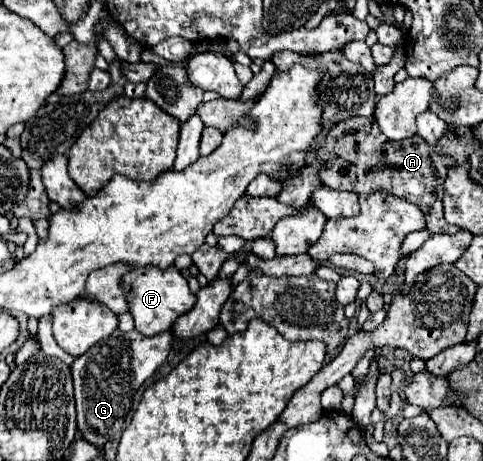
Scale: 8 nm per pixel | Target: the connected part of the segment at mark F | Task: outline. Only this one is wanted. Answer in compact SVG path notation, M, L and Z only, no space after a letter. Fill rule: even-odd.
M171 265L167 269L159 267L137 267L123 279L123 289L127 291L131 313L135 317L135 329L145 337L169 331L177 317L185 315L195 305L195 295L189 291L187 279Z

